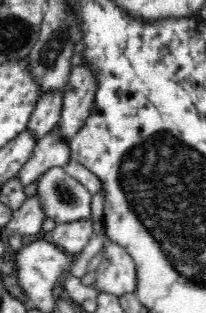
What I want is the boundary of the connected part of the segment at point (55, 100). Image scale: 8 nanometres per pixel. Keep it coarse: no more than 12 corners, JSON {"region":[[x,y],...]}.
{"region":[[62,94],[38,99],[26,126],[38,142],[56,129]]}

